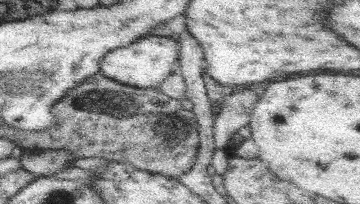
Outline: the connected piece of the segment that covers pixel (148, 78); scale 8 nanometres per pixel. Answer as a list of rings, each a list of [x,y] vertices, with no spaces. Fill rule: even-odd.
[[[149,35],[138,39],[130,47],[118,48],[103,56],[101,73],[120,84],[156,89],[173,73],[173,68],[179,59],[178,50],[179,45],[170,40],[170,37]]]

